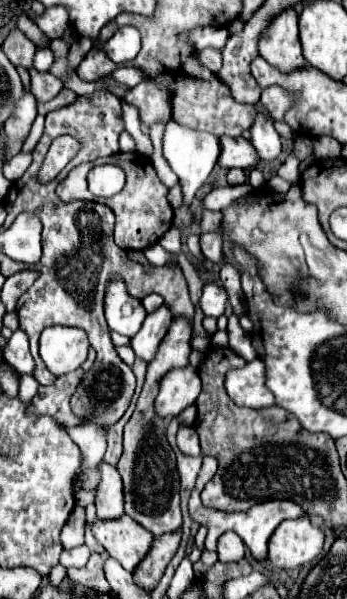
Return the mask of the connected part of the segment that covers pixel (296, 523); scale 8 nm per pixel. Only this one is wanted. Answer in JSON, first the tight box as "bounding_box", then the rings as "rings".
{"bounding_box":[267,518,323,570],"rings":[[[309,518],[283,520],[269,538],[267,560],[275,568],[293,570],[315,560],[323,548],[323,530]]]}

